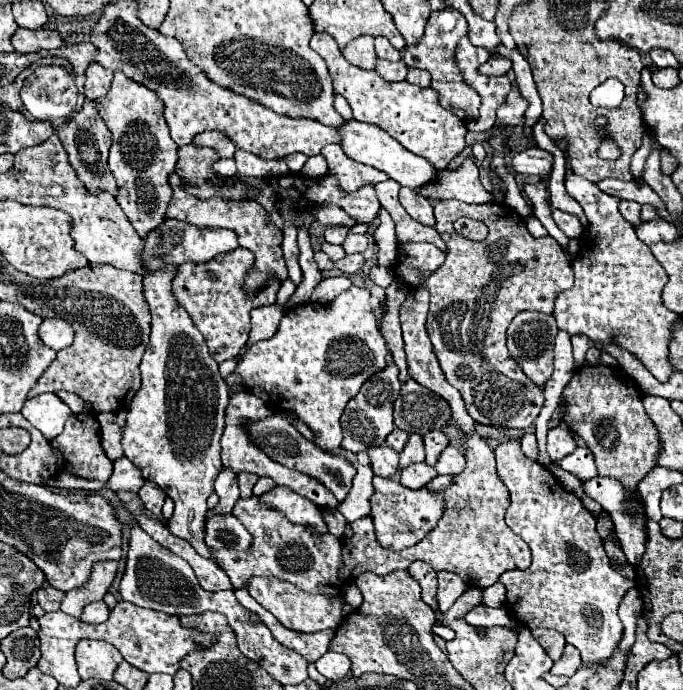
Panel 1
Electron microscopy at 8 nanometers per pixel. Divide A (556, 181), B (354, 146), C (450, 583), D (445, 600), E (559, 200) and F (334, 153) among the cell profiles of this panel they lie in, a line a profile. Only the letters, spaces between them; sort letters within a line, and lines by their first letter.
A E
B
C D
F

